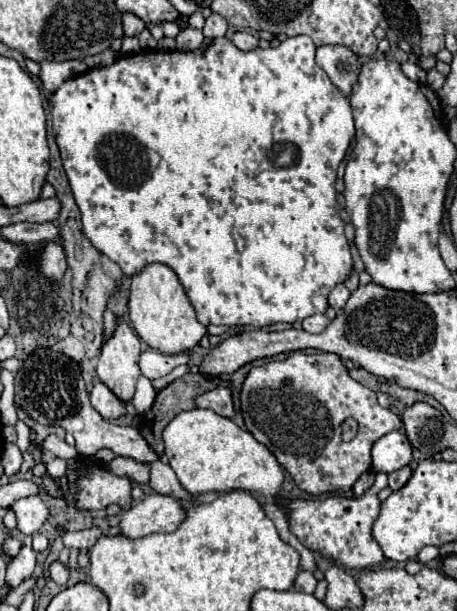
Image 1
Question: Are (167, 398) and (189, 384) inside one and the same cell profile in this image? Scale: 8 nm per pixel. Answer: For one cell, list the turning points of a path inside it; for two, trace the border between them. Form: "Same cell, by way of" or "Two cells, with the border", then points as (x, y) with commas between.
Same cell, by way of (181, 395)

